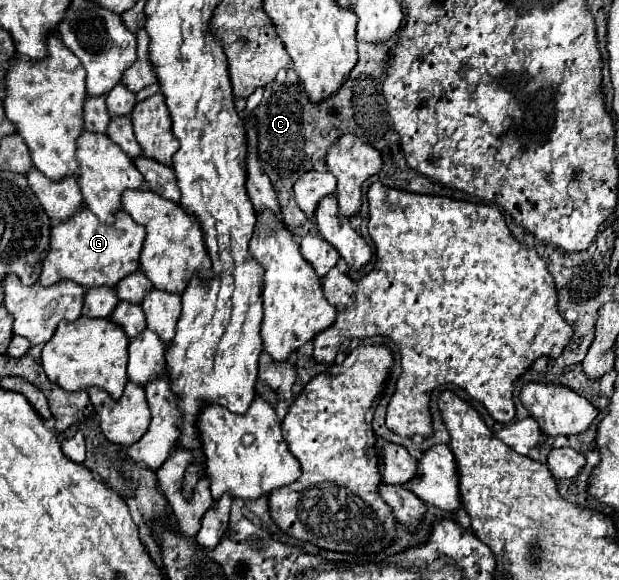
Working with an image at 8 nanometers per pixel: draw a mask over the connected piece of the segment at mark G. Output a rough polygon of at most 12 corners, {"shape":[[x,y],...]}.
{"shape":[[87,207],[53,225],[39,283],[115,287],[145,227]]}

